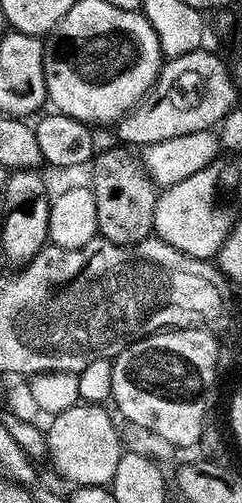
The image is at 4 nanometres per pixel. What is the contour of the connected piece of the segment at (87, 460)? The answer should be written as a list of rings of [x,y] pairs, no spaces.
[[[78,403],[50,418],[51,426],[45,429],[47,449],[55,457],[62,471],[76,486],[110,486],[117,475],[117,463],[125,452],[124,442],[119,441],[115,421],[106,413],[102,404]]]

